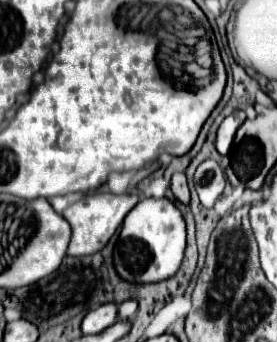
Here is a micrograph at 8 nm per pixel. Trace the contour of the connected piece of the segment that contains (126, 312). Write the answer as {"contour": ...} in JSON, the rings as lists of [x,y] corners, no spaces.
{"contour":[[[126,300],[124,304],[118,306],[118,320],[130,320],[134,316],[136,308],[138,308],[136,300]]]}

